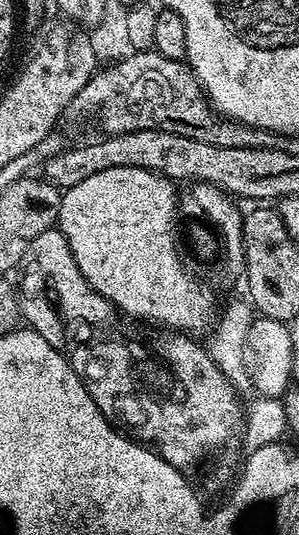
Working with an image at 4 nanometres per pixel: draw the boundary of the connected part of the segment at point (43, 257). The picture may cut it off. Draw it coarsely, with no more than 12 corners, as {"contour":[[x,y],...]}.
{"contour":[[60,227],[25,252],[24,323],[53,348],[119,319]]}

